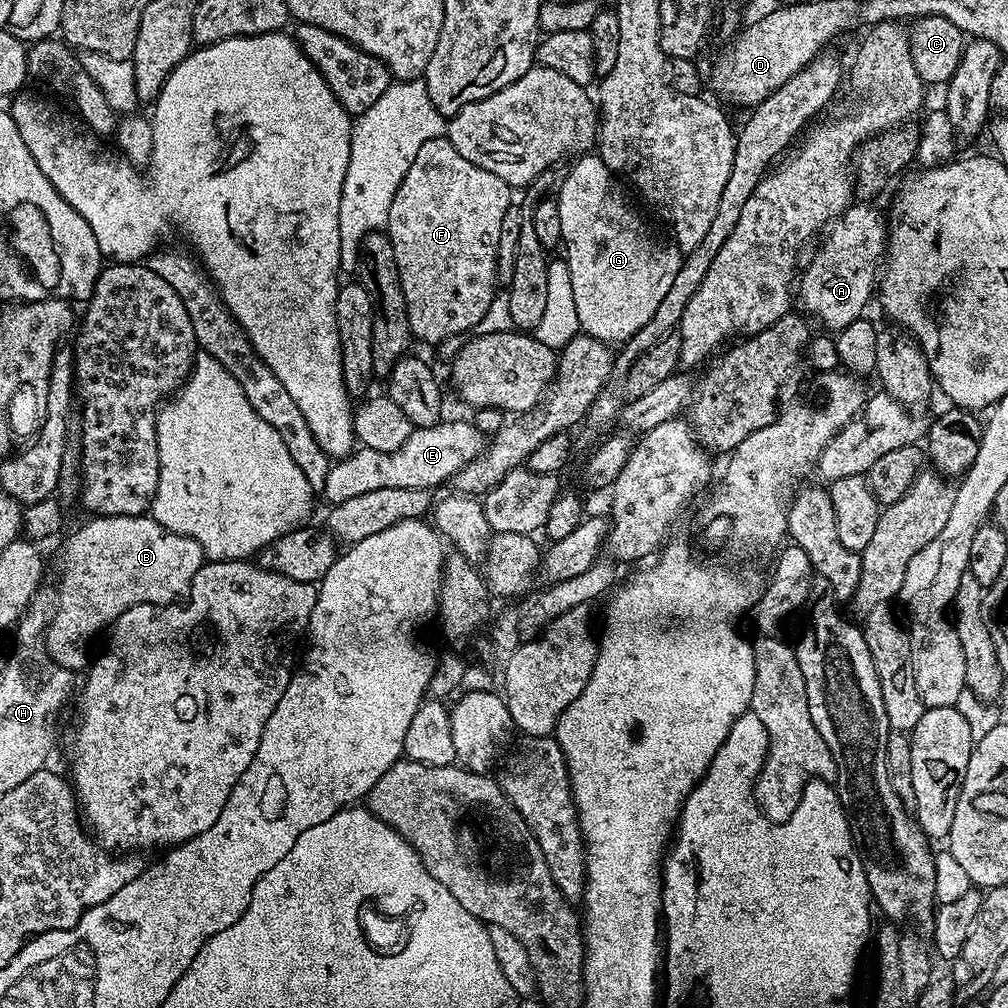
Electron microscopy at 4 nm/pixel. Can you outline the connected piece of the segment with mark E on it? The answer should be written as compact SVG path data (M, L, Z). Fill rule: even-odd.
M467 419L435 424L432 428L413 428L406 442L393 452L383 452L363 446L352 455L337 459L329 467L324 483L323 499L335 506L346 498L370 494L370 490L386 490L388 486L435 489L435 484L451 481L458 470L472 460L478 460L486 451L486 438Z

